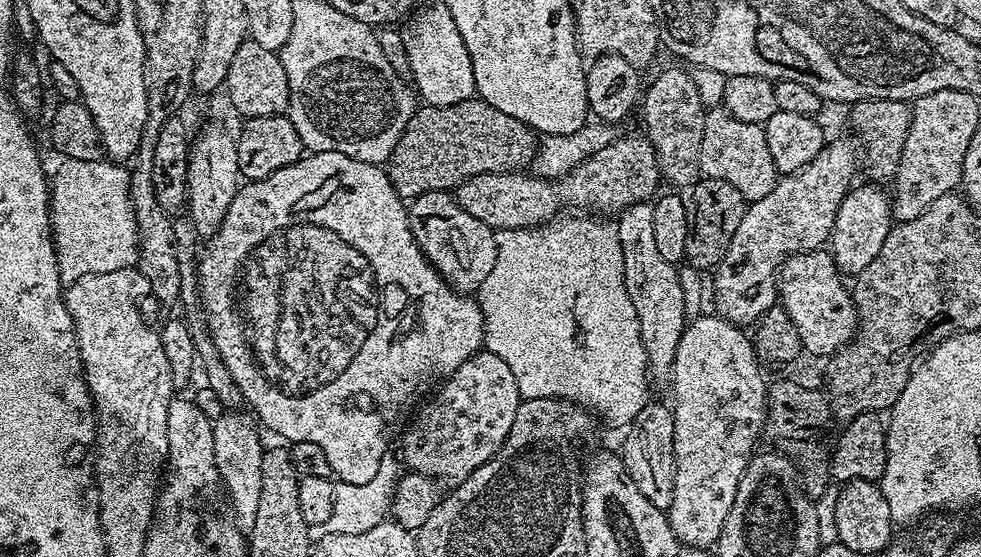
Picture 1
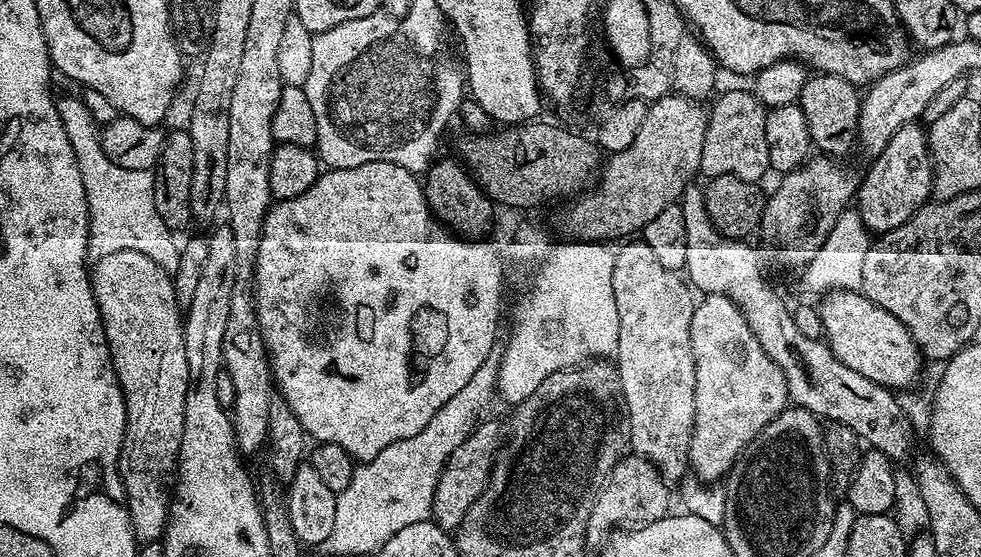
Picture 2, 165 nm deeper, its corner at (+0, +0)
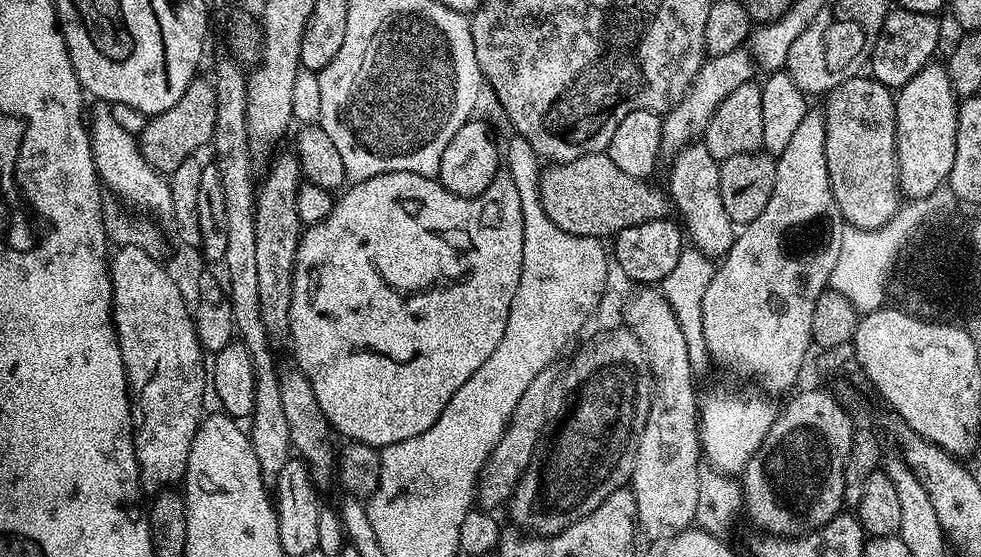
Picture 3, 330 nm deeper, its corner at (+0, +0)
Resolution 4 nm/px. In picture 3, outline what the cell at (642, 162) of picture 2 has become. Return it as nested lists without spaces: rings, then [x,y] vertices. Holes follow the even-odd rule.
[[[744,46],[730,50],[730,54],[708,56],[698,70],[688,93],[671,110],[663,113],[661,157],[675,157],[681,148],[699,141],[703,137],[710,118],[714,118],[714,110],[718,110],[718,106],[722,106],[722,102],[730,98],[734,90],[738,90],[738,86],[753,83],[755,76],[752,75],[757,75],[757,72],[754,58]]]

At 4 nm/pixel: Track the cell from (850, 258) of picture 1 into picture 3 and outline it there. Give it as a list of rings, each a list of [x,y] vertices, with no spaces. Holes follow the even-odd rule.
[[[930,62],[910,82],[895,93],[896,98],[896,174],[905,197],[926,198],[947,181],[954,166],[956,109],[958,97],[952,91],[947,67]]]

